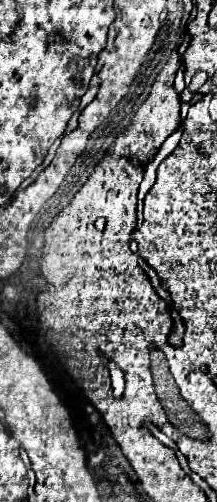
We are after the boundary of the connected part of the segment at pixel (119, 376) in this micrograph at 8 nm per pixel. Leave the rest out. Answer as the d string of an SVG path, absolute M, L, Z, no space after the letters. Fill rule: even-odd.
M108 363L114 398L120 399L125 389L124 373L113 363Z

